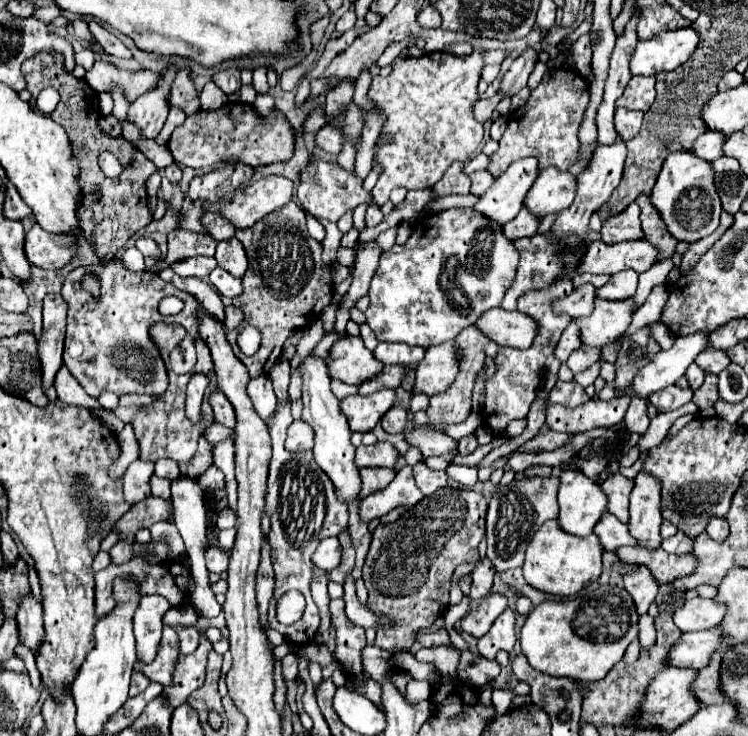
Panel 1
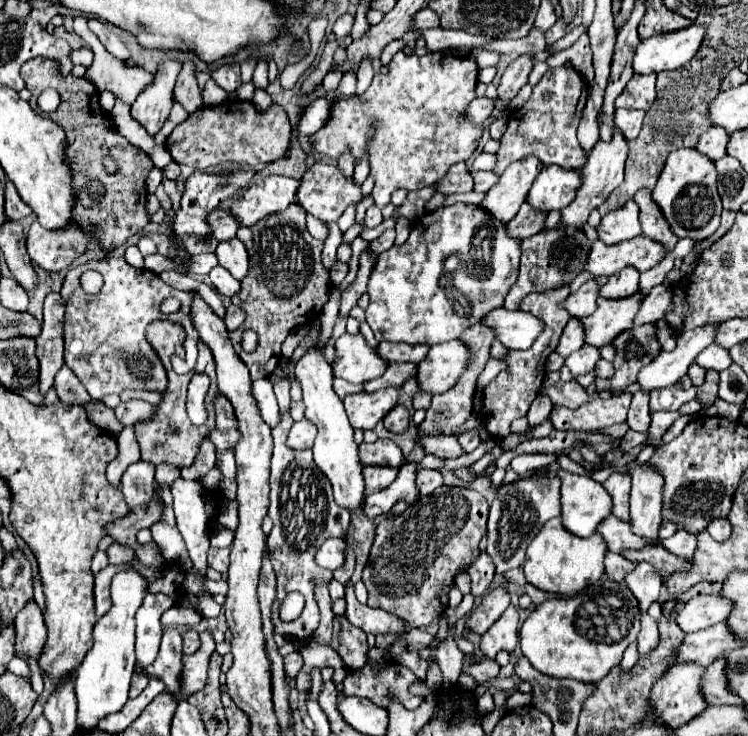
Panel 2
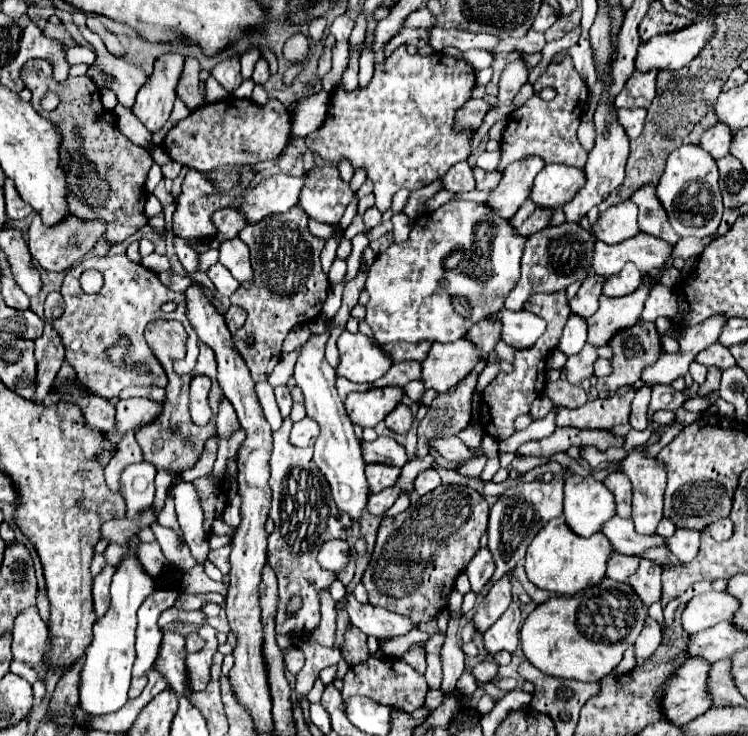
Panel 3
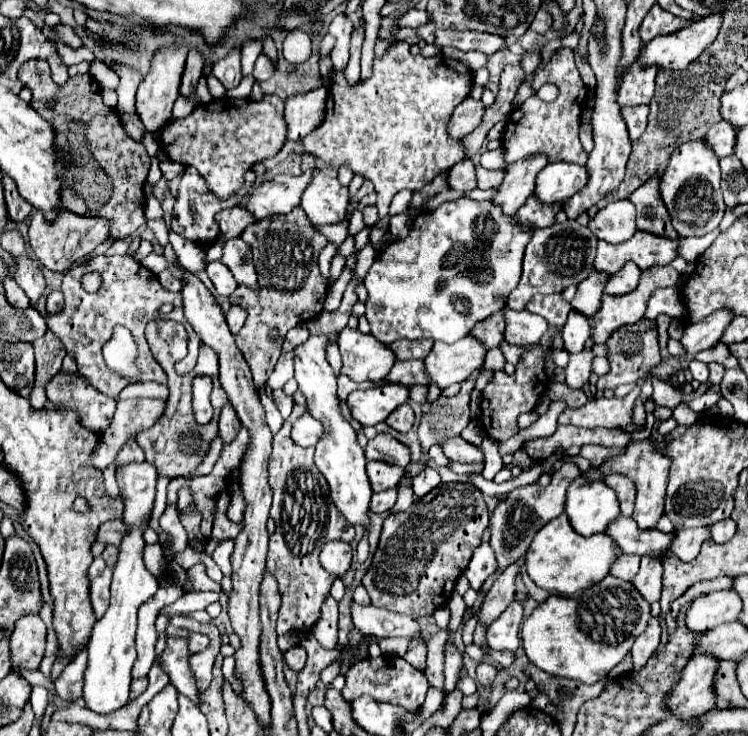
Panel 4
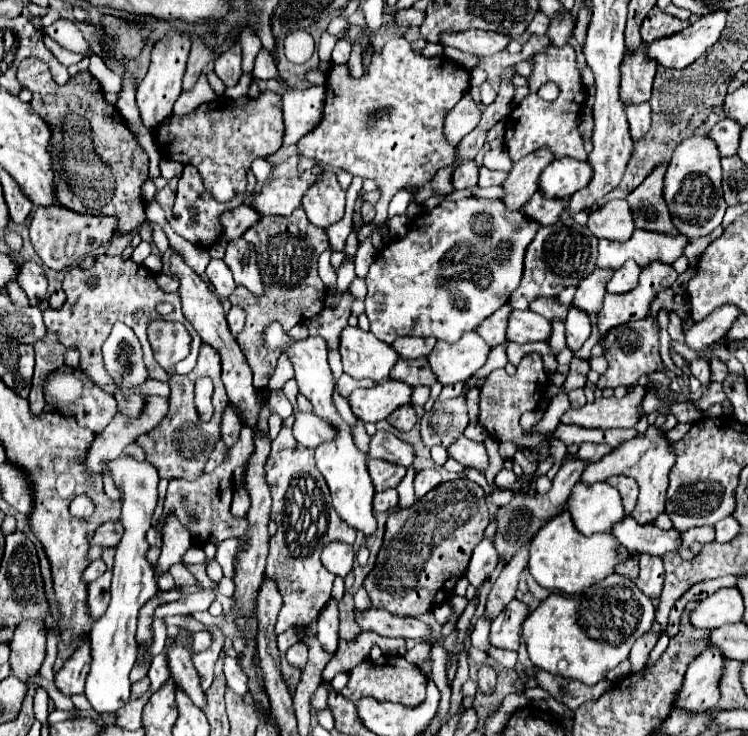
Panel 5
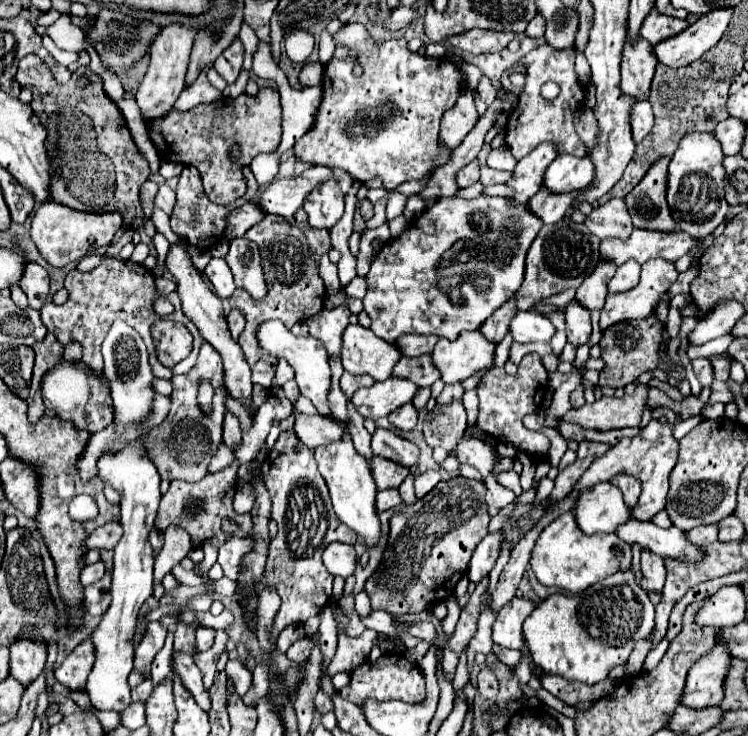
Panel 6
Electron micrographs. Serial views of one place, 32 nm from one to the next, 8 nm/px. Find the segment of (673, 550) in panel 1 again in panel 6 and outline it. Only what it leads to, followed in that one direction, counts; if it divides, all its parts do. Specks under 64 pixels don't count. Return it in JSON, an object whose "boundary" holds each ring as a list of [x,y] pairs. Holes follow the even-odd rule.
{"boundary":[[[710,524],[710,526],[698,526],[698,528],[692,528],[686,532],[686,538],[688,542],[692,542],[694,546],[708,546],[710,542],[716,542],[718,538],[718,526],[716,524]]]}

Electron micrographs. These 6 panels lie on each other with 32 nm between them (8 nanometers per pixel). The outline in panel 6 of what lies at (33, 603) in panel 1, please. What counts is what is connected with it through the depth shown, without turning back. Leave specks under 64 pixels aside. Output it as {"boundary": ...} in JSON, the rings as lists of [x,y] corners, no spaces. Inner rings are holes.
{"boundary":[[[24,626],[10,646],[10,676],[28,686],[40,676],[46,662],[46,640],[32,628]]]}

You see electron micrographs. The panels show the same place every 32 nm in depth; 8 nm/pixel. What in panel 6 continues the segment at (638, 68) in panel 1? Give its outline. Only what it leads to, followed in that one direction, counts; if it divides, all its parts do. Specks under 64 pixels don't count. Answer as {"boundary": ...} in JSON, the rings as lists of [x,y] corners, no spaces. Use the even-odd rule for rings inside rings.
{"boundary":[[[722,8],[700,16],[678,36],[672,36],[672,38],[666,38],[664,42],[654,44],[652,46],[654,56],[670,68],[688,66],[722,38],[730,22],[730,14],[732,14],[732,8]]]}

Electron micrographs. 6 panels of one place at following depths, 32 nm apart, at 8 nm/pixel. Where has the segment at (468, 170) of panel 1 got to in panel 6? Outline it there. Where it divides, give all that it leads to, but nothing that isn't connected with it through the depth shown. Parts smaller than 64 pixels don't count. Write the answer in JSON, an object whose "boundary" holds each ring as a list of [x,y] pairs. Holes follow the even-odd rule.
{"boundary":[[[496,148],[492,150],[488,156],[486,156],[486,164],[490,168],[498,168],[498,170],[508,170],[512,172],[514,166],[516,166],[516,160],[512,158],[510,150],[508,148]]]}

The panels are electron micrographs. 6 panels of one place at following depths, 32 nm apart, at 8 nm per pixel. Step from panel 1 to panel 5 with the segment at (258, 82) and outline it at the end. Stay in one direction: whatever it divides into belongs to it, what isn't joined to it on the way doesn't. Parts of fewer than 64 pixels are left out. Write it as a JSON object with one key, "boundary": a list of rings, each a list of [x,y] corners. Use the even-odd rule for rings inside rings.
{"boundary":[[[262,48],[258,58],[256,58],[256,64],[254,64],[254,78],[258,80],[268,80],[268,78],[278,77],[278,70],[276,70],[276,62],[274,58]]]}

